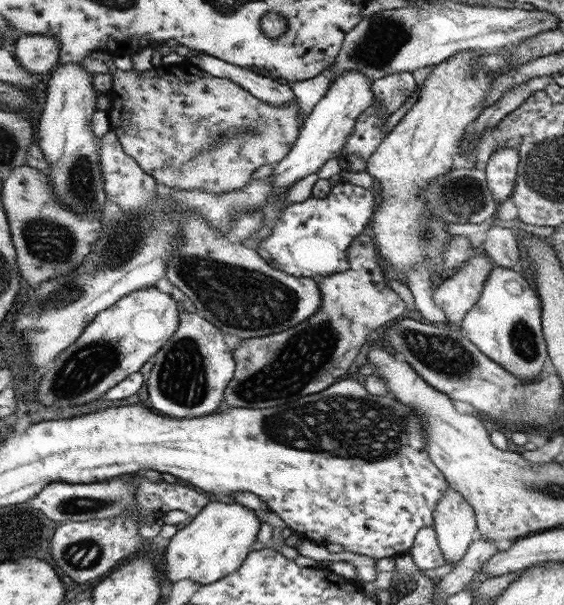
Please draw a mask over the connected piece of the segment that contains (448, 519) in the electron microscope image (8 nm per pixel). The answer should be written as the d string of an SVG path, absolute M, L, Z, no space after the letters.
M447 485L434 512L437 541L446 563L460 563L470 545L480 538L476 514L462 493Z

